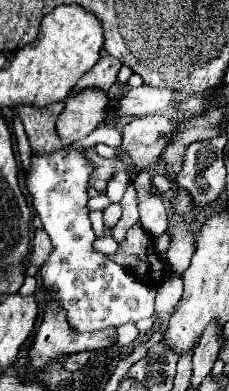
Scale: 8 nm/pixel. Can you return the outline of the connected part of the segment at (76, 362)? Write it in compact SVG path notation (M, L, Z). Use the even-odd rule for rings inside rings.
M86 352L68 356L66 362L64 362L64 368L66 368L66 370L72 370L72 372L74 372L74 370L80 370L80 368L86 364L86 360L88 360L88 358L86 358Z

